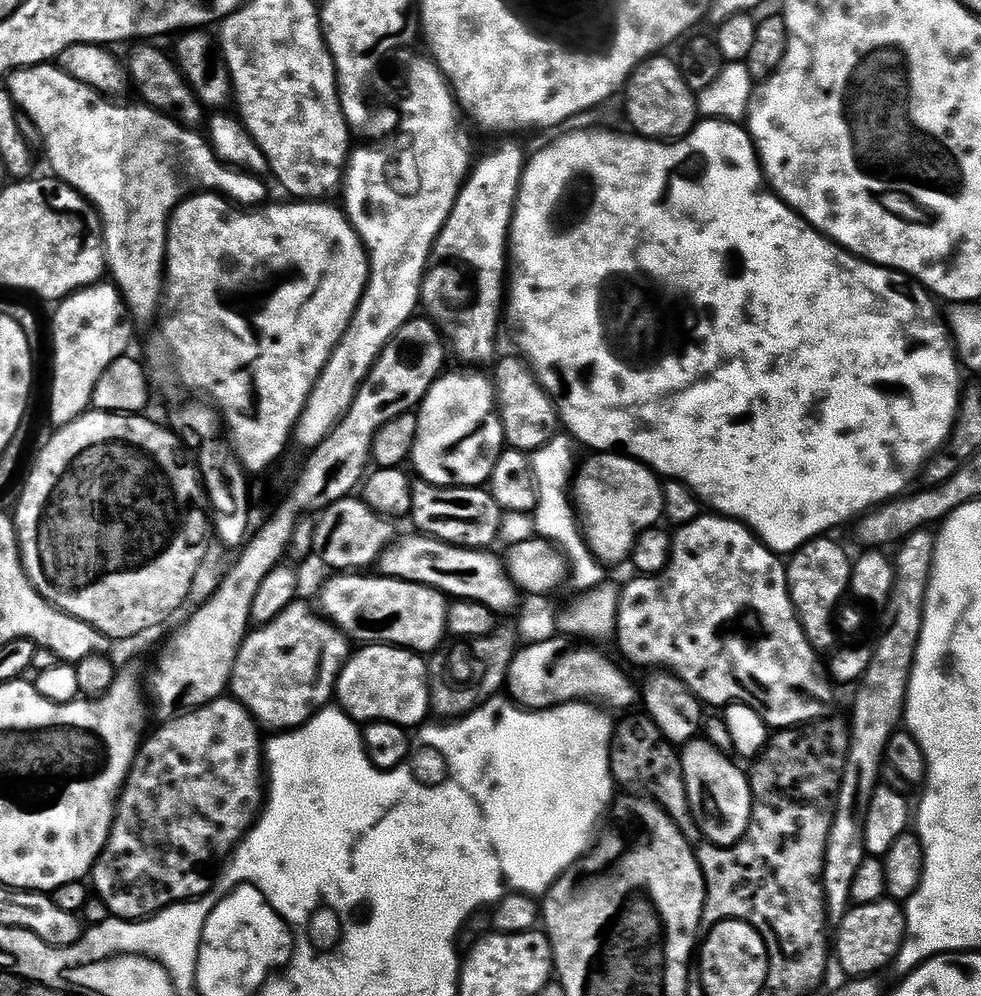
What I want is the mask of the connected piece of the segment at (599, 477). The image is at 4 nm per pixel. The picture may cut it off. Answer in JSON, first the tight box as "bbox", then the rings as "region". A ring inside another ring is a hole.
{"bbox":[574,454,665,564],"region":[[[592,454],[589,455],[589,460],[579,465],[578,471],[574,476],[574,500],[578,505],[579,515],[582,517],[582,531],[584,533],[584,539],[588,545],[589,553],[593,557],[597,556],[604,564],[620,564],[629,559],[632,555],[632,547],[635,546],[638,537],[644,533],[648,528],[657,527],[661,523],[662,517],[665,515],[664,510],[664,489],[662,487],[662,480],[657,473],[653,472],[647,464],[640,463],[639,460],[632,459],[631,456],[627,454]]]}

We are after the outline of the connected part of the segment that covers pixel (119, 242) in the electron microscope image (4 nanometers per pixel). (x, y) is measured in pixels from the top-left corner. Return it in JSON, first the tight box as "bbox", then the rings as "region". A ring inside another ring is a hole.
{"bbox":[6,63,268,320],"region":[[[51,63],[38,64],[34,68],[17,68],[11,73],[6,80],[7,91],[11,92],[12,99],[16,101],[17,109],[23,115],[28,116],[34,122],[34,126],[38,126],[40,131],[40,139],[42,148],[48,151],[48,160],[52,163],[51,171],[55,173],[59,179],[67,182],[74,190],[78,190],[84,197],[92,203],[92,207],[96,209],[96,213],[100,216],[100,222],[104,229],[104,254],[106,257],[106,268],[110,273],[111,279],[117,288],[124,294],[125,301],[130,309],[131,315],[136,316],[140,320],[153,319],[154,313],[157,311],[158,305],[162,300],[162,289],[166,284],[166,253],[168,250],[168,221],[171,220],[176,205],[181,203],[185,198],[199,193],[201,190],[215,190],[217,193],[223,194],[225,197],[231,198],[233,201],[239,202],[244,206],[256,206],[261,203],[260,200],[267,194],[268,188],[263,184],[259,175],[253,174],[247,170],[237,170],[235,167],[229,166],[224,161],[216,157],[216,151],[212,145],[208,143],[203,135],[200,136],[199,131],[189,130],[179,120],[171,115],[165,114],[151,106],[141,106],[139,103],[132,104],[127,108],[124,104],[116,104],[115,99],[109,98],[107,95],[101,94],[96,89],[86,86],[82,82],[78,82],[74,78],[70,78],[70,74],[66,74],[58,66]]]}

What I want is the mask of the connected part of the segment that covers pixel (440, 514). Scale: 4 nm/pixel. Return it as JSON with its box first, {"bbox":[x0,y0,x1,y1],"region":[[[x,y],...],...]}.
{"bbox":[410,479,502,549],"region":[[[417,479],[412,485],[412,511],[410,520],[417,524],[425,536],[432,536],[460,548],[487,549],[497,543],[500,535],[502,509],[491,491],[479,488],[439,488]]]}

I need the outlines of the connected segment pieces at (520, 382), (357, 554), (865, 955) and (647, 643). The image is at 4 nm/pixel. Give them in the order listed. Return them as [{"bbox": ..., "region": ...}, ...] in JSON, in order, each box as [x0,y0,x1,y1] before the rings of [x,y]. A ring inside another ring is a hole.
[{"bbox":[495,356,558,454],"region":[[[508,356],[505,360],[495,361],[496,403],[507,447],[531,454],[546,446],[546,442],[550,442],[558,434],[558,413],[556,401],[541,386],[531,364],[527,359],[517,356]]]},{"bbox":[315,498,397,574],"region":[[[345,498],[323,509],[315,521],[315,555],[328,568],[348,574],[353,570],[368,570],[377,563],[397,539],[391,519],[376,512],[360,498]]]},{"bbox":[834,898,908,978],"region":[[[885,898],[878,902],[869,904],[858,904],[849,907],[846,918],[835,929],[836,944],[834,940],[834,960],[840,963],[840,968],[848,978],[872,978],[884,967],[891,965],[895,961],[896,955],[900,953],[900,947],[904,944],[904,938],[908,931],[908,917],[905,909],[897,901]]]},{"bbox":[614,514,834,730],"region":[[[700,514],[688,524],[675,529],[676,532],[672,536],[672,556],[668,559],[668,567],[663,572],[655,576],[640,574],[635,577],[637,580],[630,581],[626,586],[623,585],[622,591],[619,593],[619,608],[614,636],[615,639],[620,639],[620,648],[624,651],[625,658],[632,664],[641,664],[644,668],[652,668],[648,670],[667,670],[697,696],[701,705],[713,704],[716,708],[722,707],[723,704],[725,706],[733,704],[750,706],[750,710],[759,714],[772,730],[799,728],[823,721],[827,717],[824,715],[828,712],[828,708],[824,704],[831,702],[834,684],[826,675],[825,665],[824,668],[820,665],[821,657],[810,641],[805,638],[800,619],[796,616],[792,599],[788,593],[788,570],[785,561],[777,553],[771,552],[760,541],[760,537],[740,521],[719,514],[707,515]]]}]

